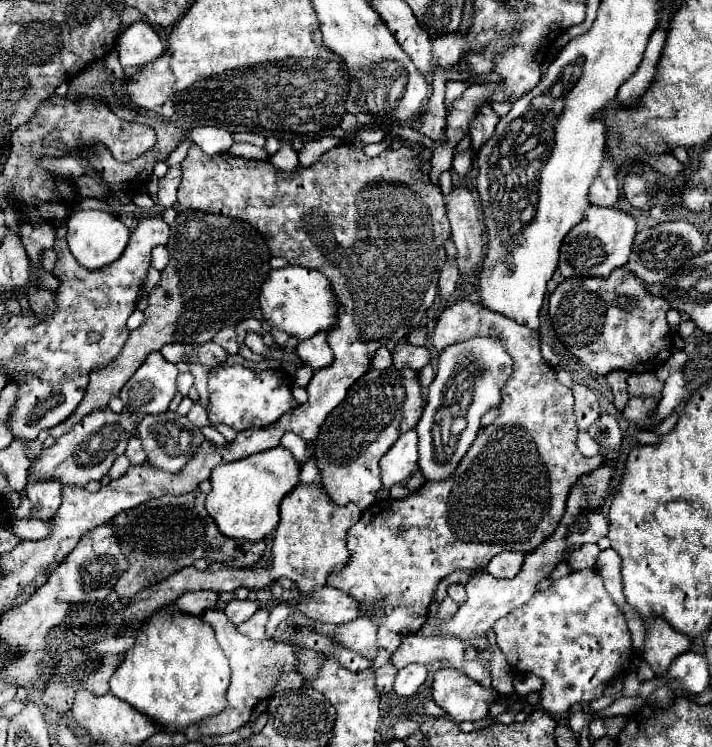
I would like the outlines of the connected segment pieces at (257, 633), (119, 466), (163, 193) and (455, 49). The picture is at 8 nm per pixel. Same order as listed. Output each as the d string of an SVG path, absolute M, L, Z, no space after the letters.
M259 608L247 622L239 624L237 630L253 640L265 640L267 638L267 634L265 634L267 620L269 620L269 608Z
M121 454L121 456L117 456L117 460L113 462L113 466L111 466L111 470L109 470L109 476L115 480L115 478L123 476L123 474L127 472L127 468L129 468L129 466L131 466L131 464L129 464L127 456L125 456L125 454Z
M177 166L169 168L167 176L159 180L159 192L157 192L157 204L159 206L175 206L177 204L177 188L179 188L181 172Z
M445 34L433 40L433 52L435 52L435 68L451 70L463 52L465 36L459 34Z

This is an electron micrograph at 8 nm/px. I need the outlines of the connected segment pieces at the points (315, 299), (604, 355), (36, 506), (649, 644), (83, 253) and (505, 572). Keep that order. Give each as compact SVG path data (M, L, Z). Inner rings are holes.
M285 266L271 270L261 288L261 312L263 318L277 330L287 332L299 340L311 338L321 330L331 330L337 320L337 300L331 282L317 270L303 266Z
M615 268L609 278L565 278L549 296L549 316L559 340L577 356L591 372L609 374L613 370L627 372L655 372L659 370L673 350L673 334L665 320L669 304L663 298L649 294L637 276L627 268Z
M35 482L27 486L27 498L31 500L31 518L51 520L61 504L59 482Z
M663 618L645 620L645 644L643 660L653 668L657 676L665 676L669 664L683 652L691 650L691 638L675 632Z
M79 210L71 216L67 226L67 244L71 248L71 254L87 270L97 270L115 262L123 254L129 240L129 228L107 210Z
M515 550L501 552L489 562L487 572L495 578L515 578L515 574L519 574L523 568L525 556L527 552L515 552Z

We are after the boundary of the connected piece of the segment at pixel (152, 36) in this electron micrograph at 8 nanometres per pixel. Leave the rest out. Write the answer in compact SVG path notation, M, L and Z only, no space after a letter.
M133 22L127 28L129 34L123 32L121 40L117 42L121 66L145 66L165 52L163 40L153 28L147 28L145 22Z

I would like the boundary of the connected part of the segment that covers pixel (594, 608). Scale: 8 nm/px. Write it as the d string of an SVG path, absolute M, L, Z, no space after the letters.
M591 568L571 572L569 576L555 580L545 592L535 592L535 596L527 604L509 612L503 620L497 620L493 630L497 634L497 646L503 650L507 662L515 672L529 672L543 678L543 688L539 692L541 706L547 712L559 716L563 716L573 704L601 698L605 684L623 674L629 668L629 660L633 656L631 632L627 628L625 614L619 606L615 606L613 598L605 590L599 572Z

